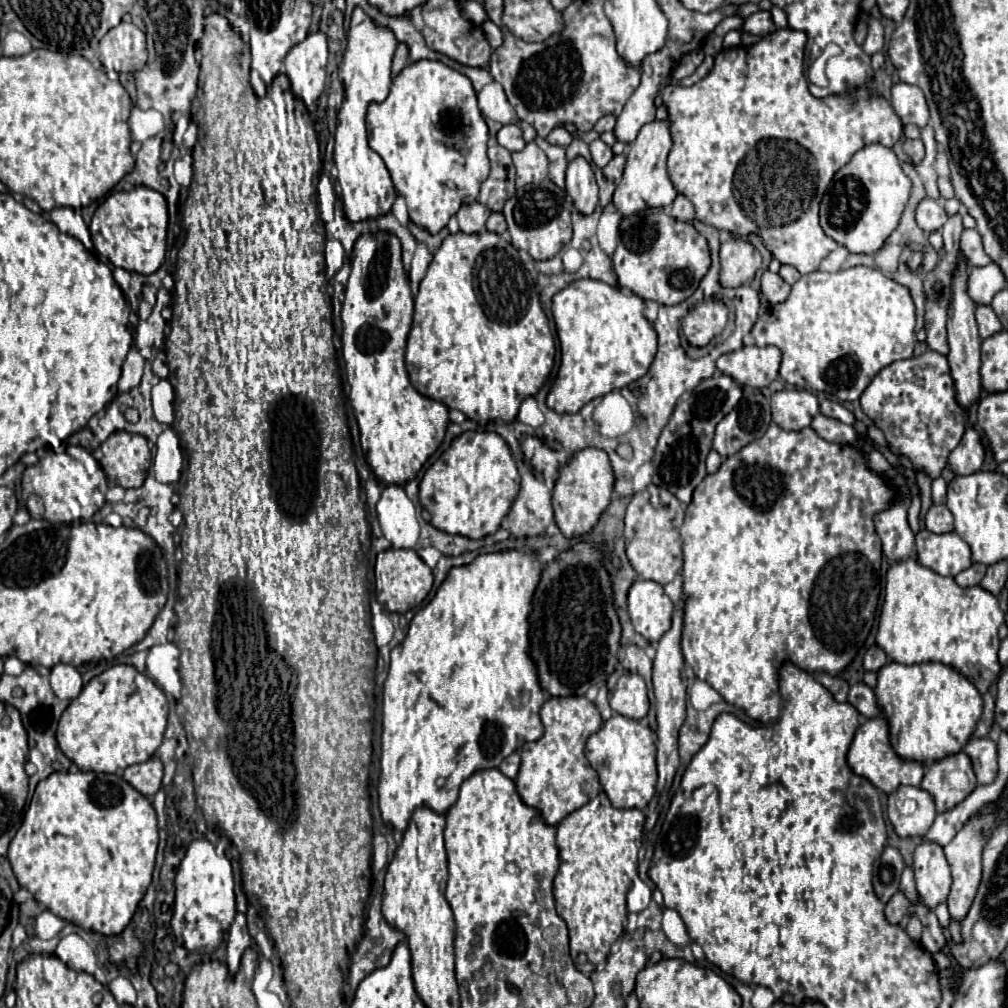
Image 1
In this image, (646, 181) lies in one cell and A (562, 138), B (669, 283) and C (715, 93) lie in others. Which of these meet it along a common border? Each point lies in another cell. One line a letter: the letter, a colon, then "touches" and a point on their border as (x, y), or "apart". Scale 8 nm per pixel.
A: apart
B: touches (643, 211)
C: touches (667, 157)

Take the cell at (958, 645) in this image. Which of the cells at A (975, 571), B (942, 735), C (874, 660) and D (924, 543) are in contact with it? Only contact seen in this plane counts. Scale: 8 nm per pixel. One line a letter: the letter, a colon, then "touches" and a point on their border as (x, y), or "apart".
A: touches (962, 586)
B: touches (944, 663)
C: touches (883, 650)
D: touches (930, 568)

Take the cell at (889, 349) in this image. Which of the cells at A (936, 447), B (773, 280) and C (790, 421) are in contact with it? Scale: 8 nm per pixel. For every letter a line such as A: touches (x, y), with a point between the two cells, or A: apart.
A: touches (880, 370)
B: touches (785, 299)
C: touches (804, 389)

